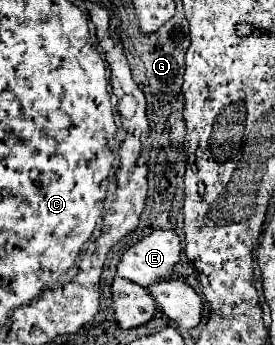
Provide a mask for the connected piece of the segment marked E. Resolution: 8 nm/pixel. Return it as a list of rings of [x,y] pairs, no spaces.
[[[156,229],[122,255],[118,275],[142,287],[150,287],[176,273],[180,253],[180,237],[174,231]]]

